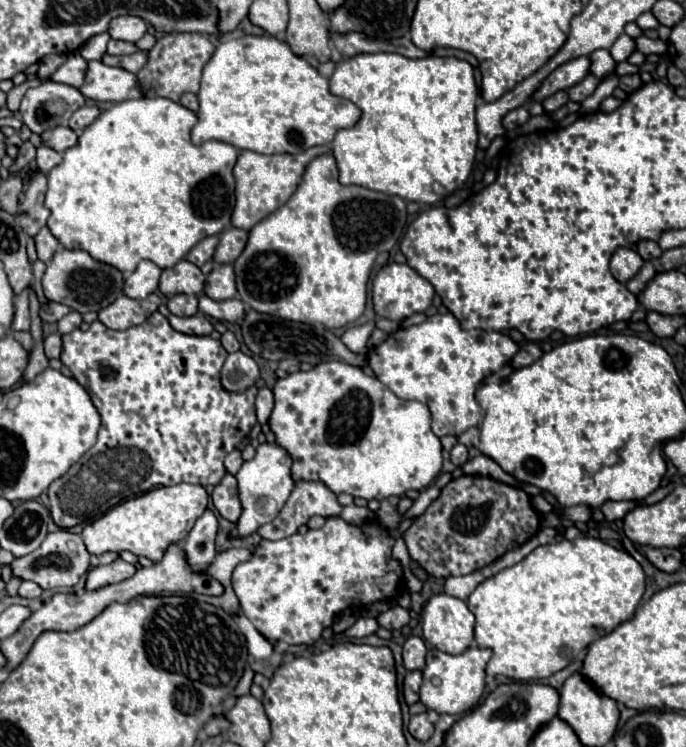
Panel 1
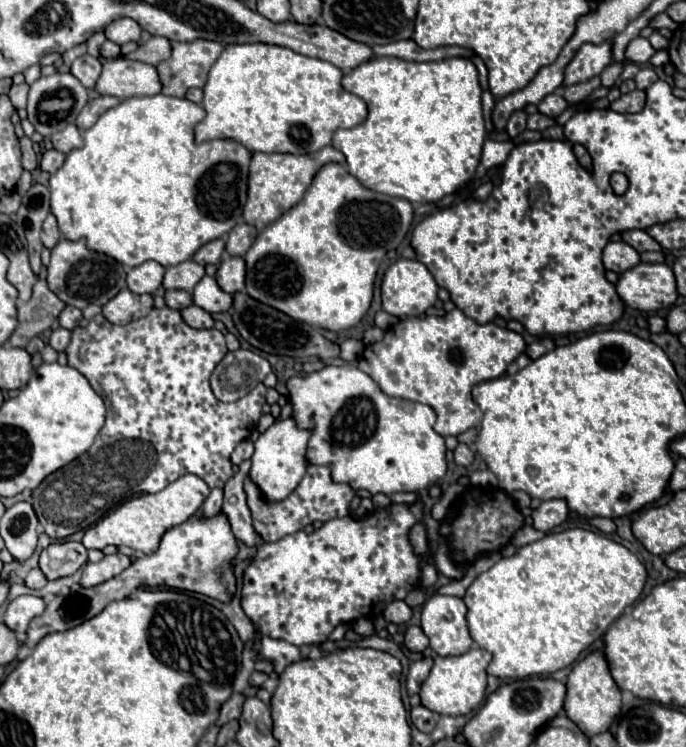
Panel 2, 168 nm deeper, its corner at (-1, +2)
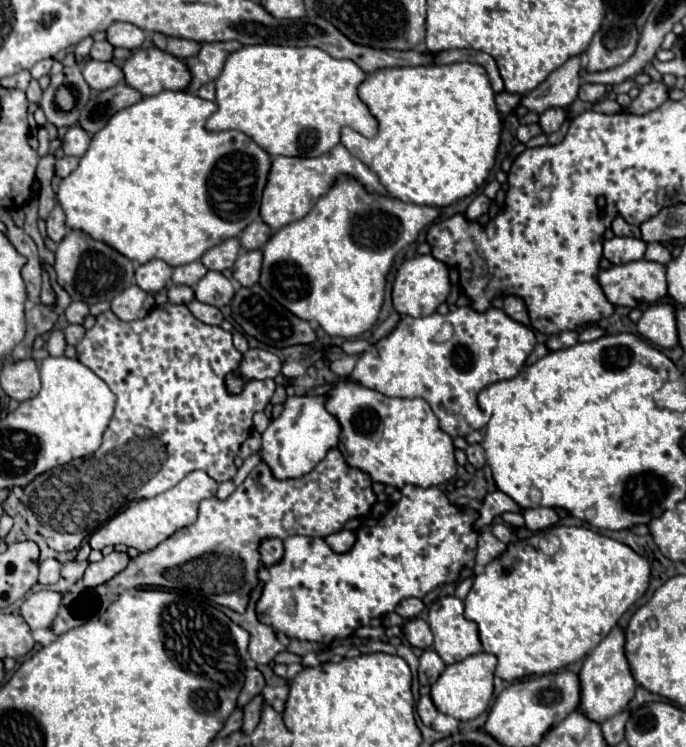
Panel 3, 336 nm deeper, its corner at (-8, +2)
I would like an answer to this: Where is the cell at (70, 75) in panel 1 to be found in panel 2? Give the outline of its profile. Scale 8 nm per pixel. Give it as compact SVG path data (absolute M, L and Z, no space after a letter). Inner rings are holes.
M85 54L85 56L79 56L73 66L71 66L71 74L85 86L85 88L93 88L101 76L101 62L99 58L91 56L91 54Z

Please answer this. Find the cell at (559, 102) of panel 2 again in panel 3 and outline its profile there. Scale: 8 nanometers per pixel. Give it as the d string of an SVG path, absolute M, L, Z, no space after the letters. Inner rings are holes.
M548 108L548 112L540 114L540 126L546 134L556 132L562 126L564 120L566 120L566 110L564 108Z

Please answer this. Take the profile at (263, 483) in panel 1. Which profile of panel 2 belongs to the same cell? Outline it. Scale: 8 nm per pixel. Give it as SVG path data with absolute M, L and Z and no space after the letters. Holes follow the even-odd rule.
M285 418L285 420L273 422L255 442L255 454L251 458L253 466L249 476L261 488L267 502L277 502L289 496L305 476L305 470L309 466L307 462L309 436L311 436L311 430L299 428L295 418Z

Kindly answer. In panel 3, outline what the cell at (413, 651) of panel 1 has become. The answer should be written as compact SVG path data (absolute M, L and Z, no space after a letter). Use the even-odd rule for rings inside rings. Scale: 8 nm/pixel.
M422 618L406 620L406 624L404 624L404 636L406 636L406 640L414 648L426 650L426 648L432 646L432 630L430 630L430 626Z

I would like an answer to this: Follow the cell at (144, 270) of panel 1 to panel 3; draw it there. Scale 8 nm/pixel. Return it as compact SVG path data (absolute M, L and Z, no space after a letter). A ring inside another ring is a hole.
M150 260L148 264L136 268L136 284L150 294L164 290L170 278L172 278L172 266L168 266L164 260Z

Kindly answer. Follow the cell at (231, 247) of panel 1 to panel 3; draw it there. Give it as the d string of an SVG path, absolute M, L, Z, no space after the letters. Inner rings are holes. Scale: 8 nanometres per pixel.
M252 222L240 234L240 244L246 250L258 250L268 242L268 238L270 238L270 226L264 222Z

